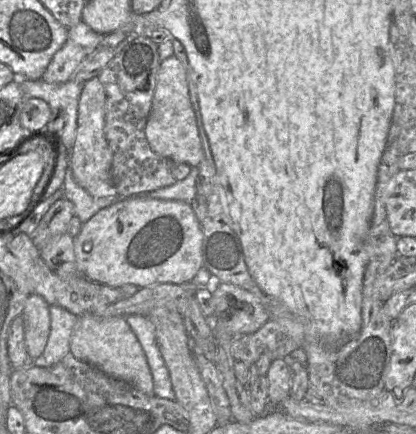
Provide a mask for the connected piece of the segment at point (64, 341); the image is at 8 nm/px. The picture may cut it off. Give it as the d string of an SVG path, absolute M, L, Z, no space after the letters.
M58 305L50 306L50 333L43 353L34 359L36 367L51 367L70 353L70 339L79 317Z

